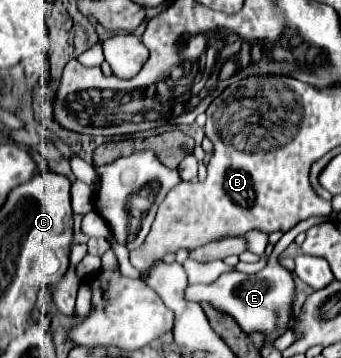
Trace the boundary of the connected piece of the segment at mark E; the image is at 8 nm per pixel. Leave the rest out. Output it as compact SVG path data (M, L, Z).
M269 261L265 269L255 275L229 271L223 273L211 285L189 285L185 289L185 299L195 303L209 303L221 315L233 317L245 333L261 331L267 335L269 341L273 341L283 333L283 327L289 321L293 293L295 293L295 283L291 277L291 285L289 285L289 271L281 267L277 261Z

